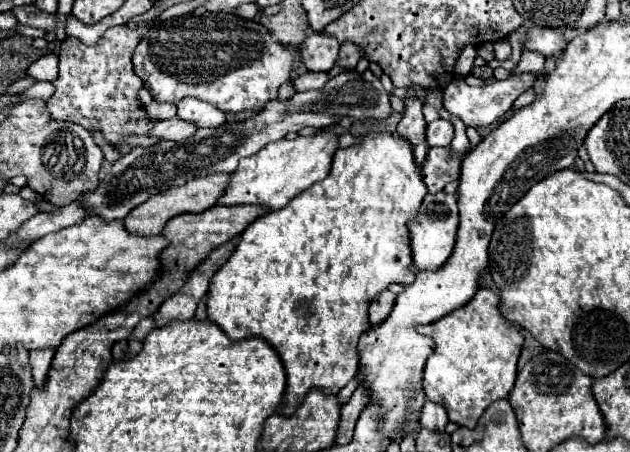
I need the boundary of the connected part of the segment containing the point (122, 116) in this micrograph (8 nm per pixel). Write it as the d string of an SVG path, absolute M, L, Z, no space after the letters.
M127 26L109 28L95 46L85 46L79 38L67 36L61 44L59 76L51 82L55 94L47 100L49 116L57 122L79 124L89 132L101 132L119 154L127 154L131 146L125 138L147 134L147 130L157 124L157 118L149 116L139 100L143 82L137 78L131 64L131 54L139 42L139 32L129 30Z

